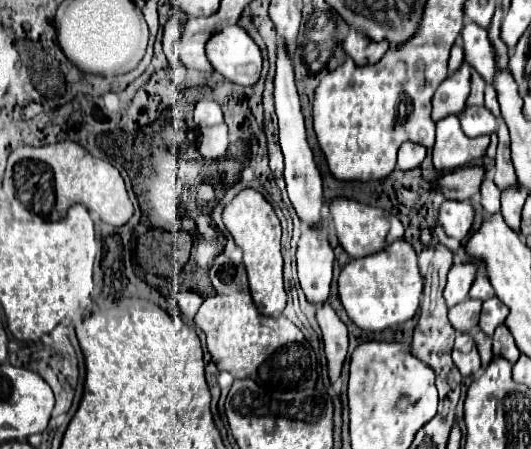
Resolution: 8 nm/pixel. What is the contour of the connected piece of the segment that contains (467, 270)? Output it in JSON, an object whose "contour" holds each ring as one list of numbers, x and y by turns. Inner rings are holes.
{"contour":[[469,261,469,263,455,263,449,271,449,279,447,279,447,287,445,287,445,301,447,307,453,307,455,303,461,303,469,297,469,289,475,281,475,273,477,273,477,263]]}

